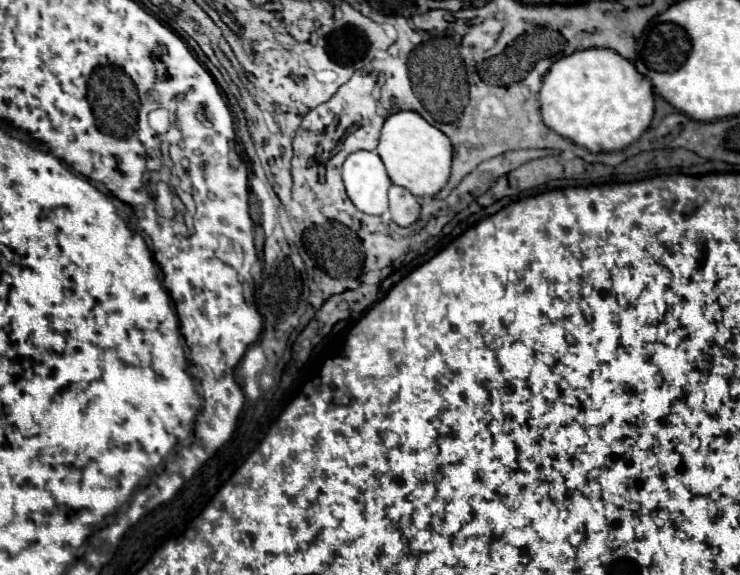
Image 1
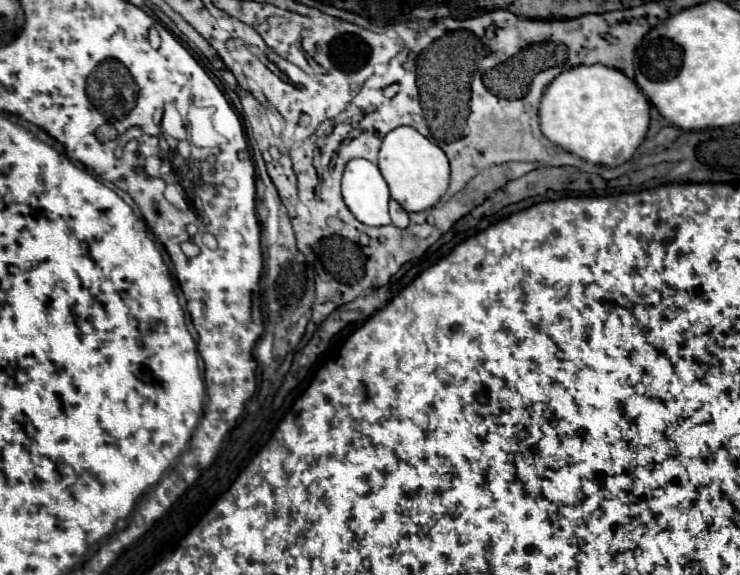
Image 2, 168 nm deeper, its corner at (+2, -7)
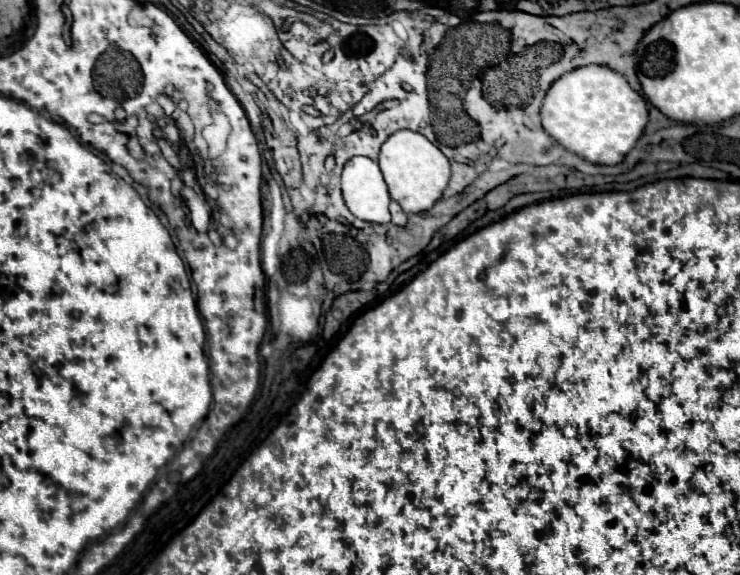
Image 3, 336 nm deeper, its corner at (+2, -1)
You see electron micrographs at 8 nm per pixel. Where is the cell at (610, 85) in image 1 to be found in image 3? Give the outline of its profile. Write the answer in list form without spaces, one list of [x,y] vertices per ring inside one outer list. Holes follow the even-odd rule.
[[[582,66],[558,78],[542,104],[544,130],[566,150],[592,164],[620,164],[646,126],[646,102],[618,72],[606,66]]]

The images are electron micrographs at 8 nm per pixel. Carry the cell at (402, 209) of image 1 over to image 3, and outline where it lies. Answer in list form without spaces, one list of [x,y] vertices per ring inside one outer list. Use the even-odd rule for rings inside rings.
[[[354,156],[346,162],[344,170],[342,170],[342,182],[340,182],[342,194],[344,194],[344,202],[348,206],[348,210],[366,222],[376,222],[376,224],[388,224],[390,222],[390,214],[392,214],[392,224],[396,226],[406,226],[406,212],[396,204],[390,202],[390,194],[388,194],[388,186],[382,178],[380,166],[378,162],[366,158],[366,156]],[[390,204],[390,210],[388,210]]]

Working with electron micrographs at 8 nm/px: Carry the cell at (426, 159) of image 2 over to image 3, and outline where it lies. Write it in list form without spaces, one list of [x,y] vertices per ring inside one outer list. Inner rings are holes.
[[[412,130],[394,132],[380,148],[380,170],[388,184],[392,200],[396,200],[406,214],[420,214],[440,200],[450,180],[450,162],[426,136]]]

